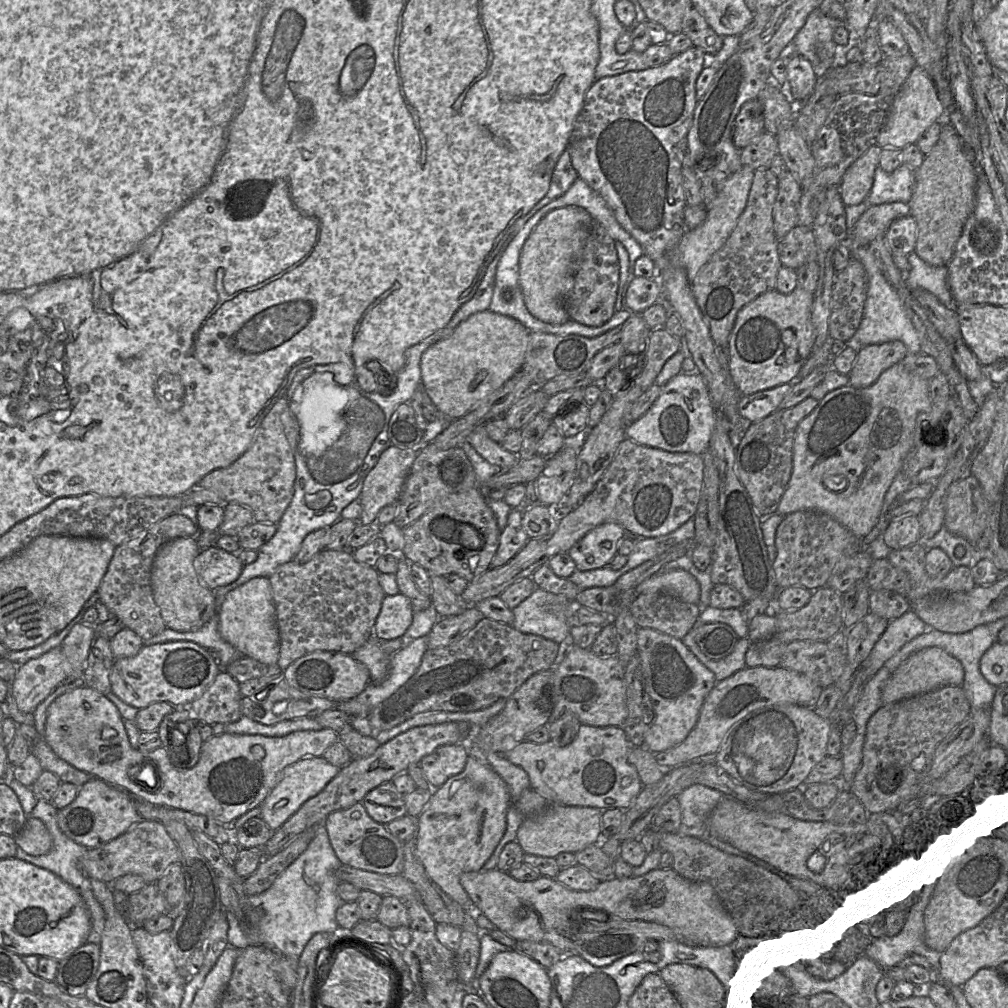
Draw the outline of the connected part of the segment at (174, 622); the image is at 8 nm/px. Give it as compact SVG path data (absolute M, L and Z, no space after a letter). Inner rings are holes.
M180 537L164 543L157 551L151 572L153 598L166 628L179 632L195 631L216 612L214 592L199 578L196 557L200 553L195 537Z

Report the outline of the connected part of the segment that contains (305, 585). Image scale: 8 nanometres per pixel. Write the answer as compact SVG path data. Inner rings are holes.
M324 549L306 563L288 562L279 566L269 576L269 580L280 636L277 664L281 671L285 671L297 659L315 651L352 655L374 637L374 625L385 593L379 583L379 572L376 568L357 562L349 549Z

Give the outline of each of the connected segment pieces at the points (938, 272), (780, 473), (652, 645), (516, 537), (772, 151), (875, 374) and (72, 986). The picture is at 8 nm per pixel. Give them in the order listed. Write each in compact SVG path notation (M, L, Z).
M914 251L908 254L910 270L904 273L904 281L911 291L926 290L937 297L947 308L955 308L953 296L947 284L947 266L931 266Z
M808 396L790 408L778 409L748 424L736 448L737 475L761 517L777 512L792 473L794 433L799 422L809 415L818 403L819 401Z
M638 627L637 654L646 680L647 690L654 706L654 719L645 733L645 745L651 752L659 753L684 741L696 725L701 707L717 681L714 673L696 658L681 639L655 629Z
M514 508L510 512L507 525L500 535L500 544L489 569L494 569L509 562L529 541L523 525L523 510Z
M764 132L741 150L743 165L757 169L769 169L773 158L779 154L776 136Z
M898 340L858 347L857 357L848 374L849 385L865 388L877 381L888 368L902 361L909 353Z
M86 942L59 961L55 982L71 996L84 996L100 964L100 944Z

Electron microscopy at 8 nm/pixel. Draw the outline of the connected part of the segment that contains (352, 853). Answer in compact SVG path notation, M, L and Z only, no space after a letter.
M361 802L329 814L323 822L331 846L345 866L386 875L402 874L404 866L403 844L385 825L374 821Z

